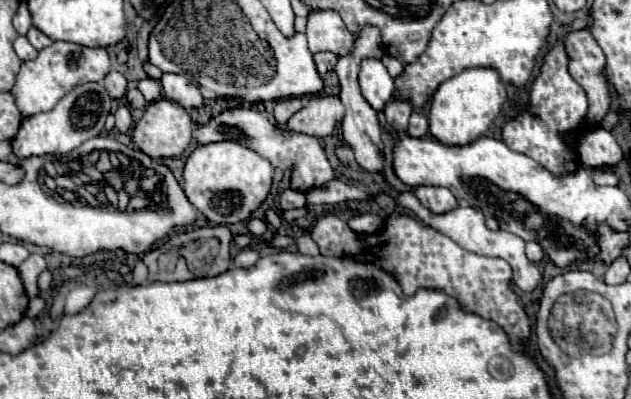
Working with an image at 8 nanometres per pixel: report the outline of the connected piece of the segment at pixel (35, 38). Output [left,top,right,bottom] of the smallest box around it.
[27,27,53,51]

